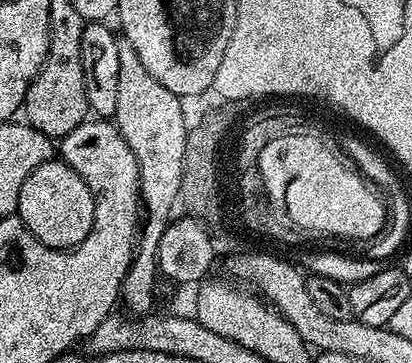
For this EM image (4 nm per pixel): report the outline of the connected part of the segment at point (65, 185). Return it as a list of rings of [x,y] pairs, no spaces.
[[[62,159],[40,164],[23,180],[16,204],[17,218],[44,246],[69,250],[80,245],[94,223],[94,195],[85,180]]]

